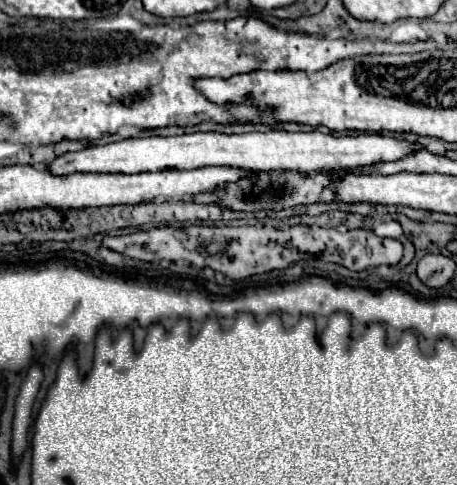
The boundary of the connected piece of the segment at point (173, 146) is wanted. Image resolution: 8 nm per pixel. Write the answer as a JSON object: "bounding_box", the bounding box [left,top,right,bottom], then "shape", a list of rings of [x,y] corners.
{"bounding_box":[49,131,421,175],"shape":[[[265,131],[265,133],[191,133],[175,137],[139,137],[123,139],[107,145],[91,145],[77,153],[65,153],[57,157],[49,171],[53,175],[67,173],[143,173],[163,169],[201,169],[201,167],[235,167],[245,171],[273,171],[273,169],[297,169],[303,173],[359,169],[373,163],[397,161],[409,155],[409,151],[421,151],[421,143],[393,139],[387,135],[325,135],[321,131],[309,133],[287,133],[287,131]]]}

